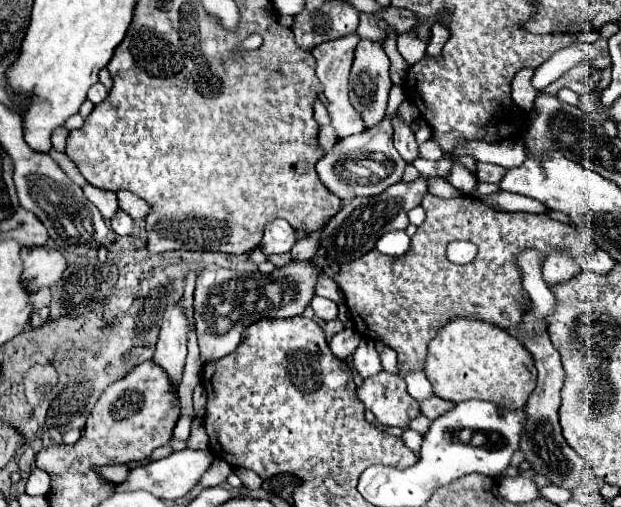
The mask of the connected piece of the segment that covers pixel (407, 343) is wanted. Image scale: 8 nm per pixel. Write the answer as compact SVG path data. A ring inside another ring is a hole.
M427 193L421 205L427 217L411 237L411 247L405 255L387 257L371 249L365 257L341 265L339 273L333 275L351 309L355 329L363 337L383 341L395 349L399 373L423 371L429 341L441 325L447 325L455 317L479 317L501 329L521 323L521 297L527 297L521 289L521 273L517 269L517 253L521 249L535 247L543 255L549 255L553 247L563 247L577 259L597 249L575 227L553 221L549 215L505 213L469 195L439 199ZM449 241L471 241L479 253L471 263L455 265L445 253Z

